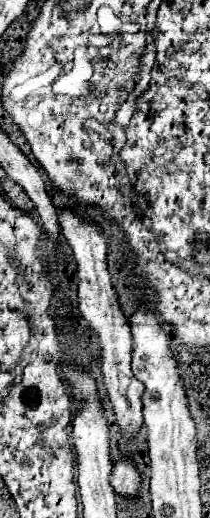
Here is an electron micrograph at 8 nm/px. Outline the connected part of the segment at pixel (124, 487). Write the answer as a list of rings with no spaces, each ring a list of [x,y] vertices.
[[[116,462],[112,468],[112,486],[116,494],[136,494],[140,488],[140,474],[132,462]]]

